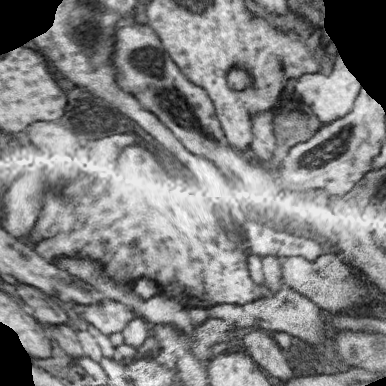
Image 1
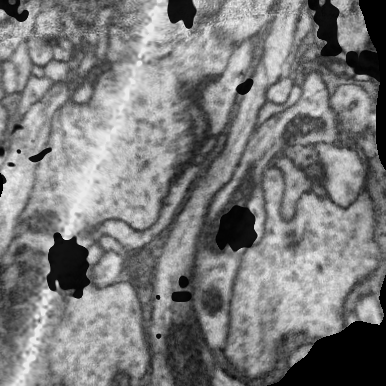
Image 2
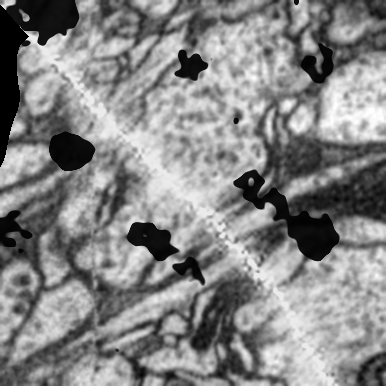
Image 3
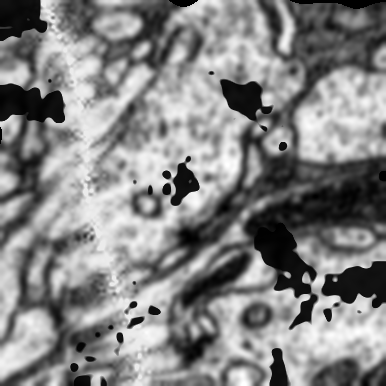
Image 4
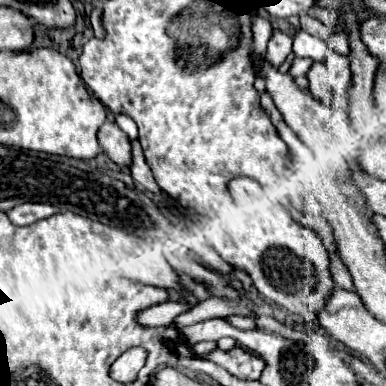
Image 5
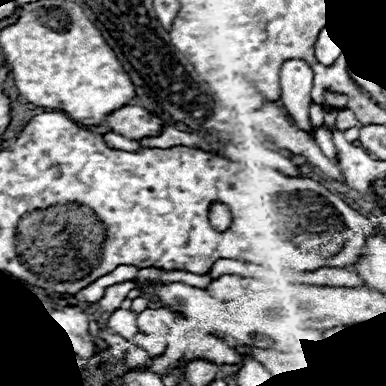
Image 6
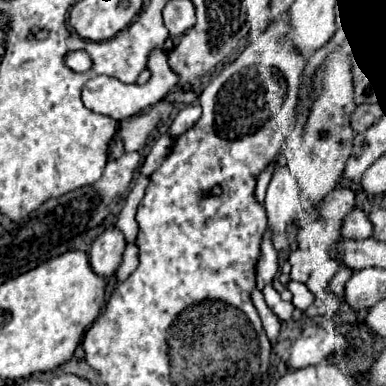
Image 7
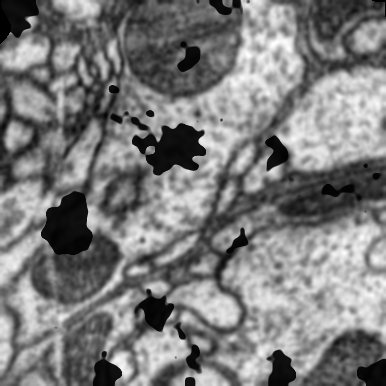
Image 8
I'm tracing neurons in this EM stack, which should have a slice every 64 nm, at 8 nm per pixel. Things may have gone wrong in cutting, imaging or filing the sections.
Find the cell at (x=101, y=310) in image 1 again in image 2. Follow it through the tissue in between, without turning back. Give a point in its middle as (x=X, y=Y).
(x=35, y=91)

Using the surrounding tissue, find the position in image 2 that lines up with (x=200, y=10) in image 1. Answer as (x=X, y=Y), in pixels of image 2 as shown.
(x=284, y=320)

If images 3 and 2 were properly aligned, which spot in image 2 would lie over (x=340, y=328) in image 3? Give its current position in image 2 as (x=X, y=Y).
(x=315, y=282)

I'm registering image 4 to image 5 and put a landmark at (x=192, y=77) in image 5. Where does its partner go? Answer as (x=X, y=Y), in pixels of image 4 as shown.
(x=194, y=89)

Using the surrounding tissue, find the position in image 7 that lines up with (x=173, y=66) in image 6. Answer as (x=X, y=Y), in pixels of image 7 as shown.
(x=54, y=215)

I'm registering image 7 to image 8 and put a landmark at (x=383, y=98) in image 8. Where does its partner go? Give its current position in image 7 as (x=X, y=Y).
(x=13, y=340)

